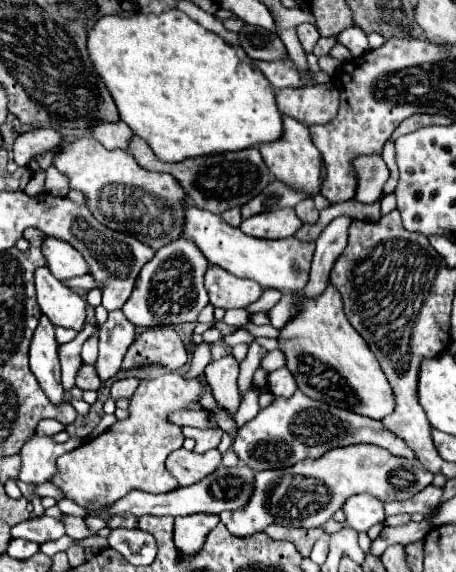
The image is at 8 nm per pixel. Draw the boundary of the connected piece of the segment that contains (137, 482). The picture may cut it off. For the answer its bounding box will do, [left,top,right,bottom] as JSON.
[51,373,205,507]

